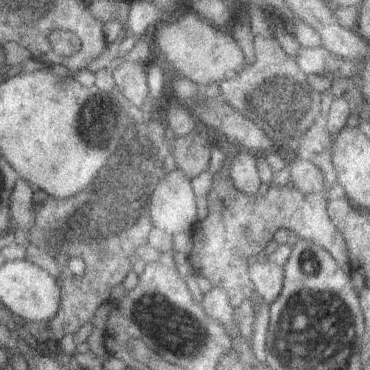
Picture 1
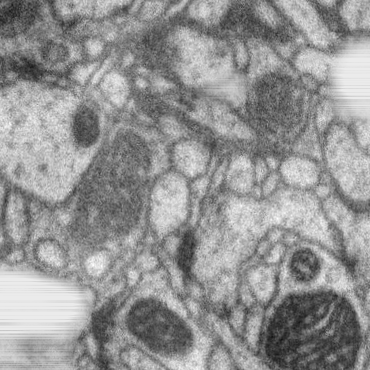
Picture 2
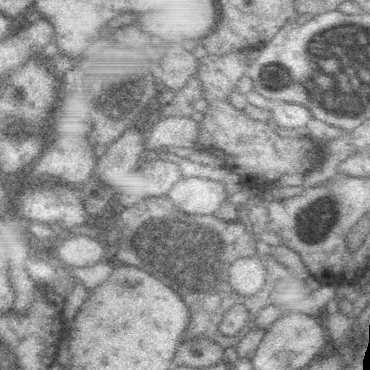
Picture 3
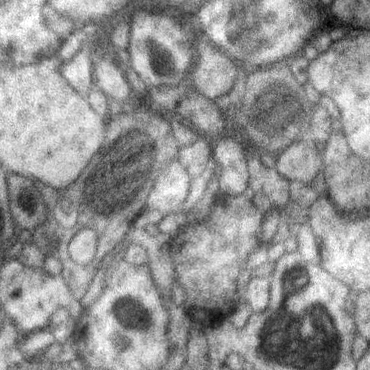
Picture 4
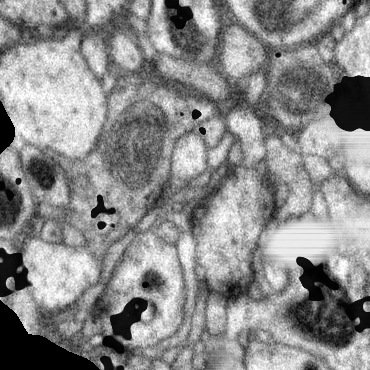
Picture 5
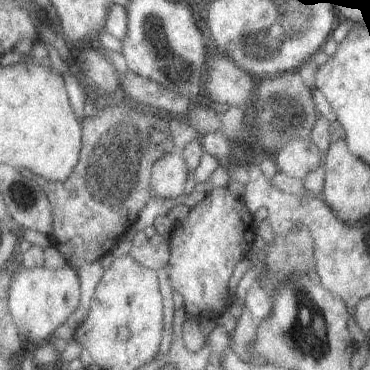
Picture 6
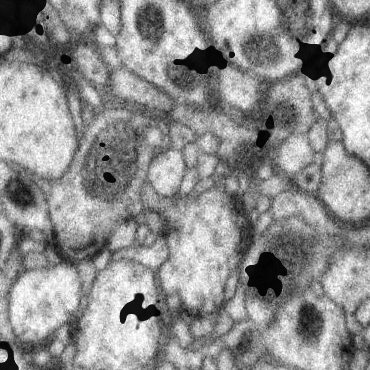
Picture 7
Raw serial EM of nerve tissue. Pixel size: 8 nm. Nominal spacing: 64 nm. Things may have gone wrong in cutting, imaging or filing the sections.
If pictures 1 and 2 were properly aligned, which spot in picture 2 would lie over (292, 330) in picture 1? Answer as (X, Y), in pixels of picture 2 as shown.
(294, 329)

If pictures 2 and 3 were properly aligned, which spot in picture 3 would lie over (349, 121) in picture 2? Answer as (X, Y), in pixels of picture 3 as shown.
(135, 7)

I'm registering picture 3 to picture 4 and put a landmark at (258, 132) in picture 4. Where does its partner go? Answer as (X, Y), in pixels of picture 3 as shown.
(138, 105)

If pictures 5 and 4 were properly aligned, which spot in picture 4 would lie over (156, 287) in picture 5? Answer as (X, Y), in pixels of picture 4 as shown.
(128, 316)

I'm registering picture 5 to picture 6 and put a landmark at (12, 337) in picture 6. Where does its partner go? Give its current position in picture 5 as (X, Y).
(29, 312)

